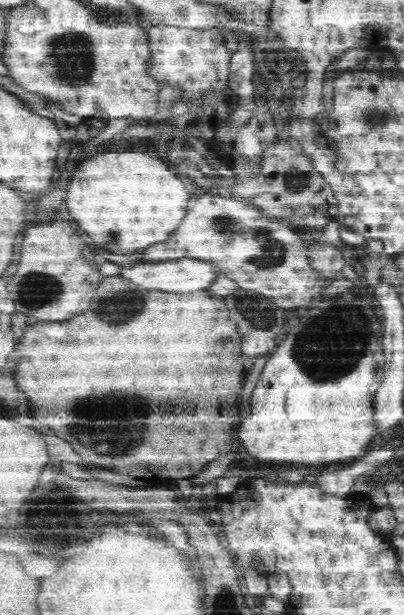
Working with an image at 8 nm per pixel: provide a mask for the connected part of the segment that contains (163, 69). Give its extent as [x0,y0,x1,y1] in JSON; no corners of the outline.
[150,25,233,97]

